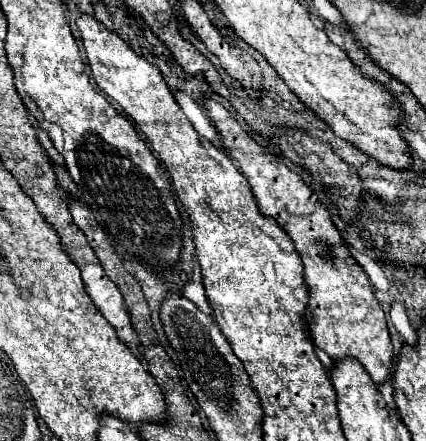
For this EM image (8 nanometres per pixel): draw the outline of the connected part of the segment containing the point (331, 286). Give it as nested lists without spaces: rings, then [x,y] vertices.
[[[204,97],[202,105],[228,155],[246,175],[260,213],[272,217],[294,241],[294,247],[304,263],[304,283],[308,287],[306,323],[312,341],[334,361],[344,357],[358,359],[374,383],[384,383],[392,375],[392,343],[386,317],[378,299],[374,297],[368,275],[348,253],[328,209],[318,201],[316,193],[300,179],[298,173],[290,171],[274,153],[264,149],[246,131],[242,131],[240,123],[230,117],[230,111],[222,103],[214,101],[212,97]]]

